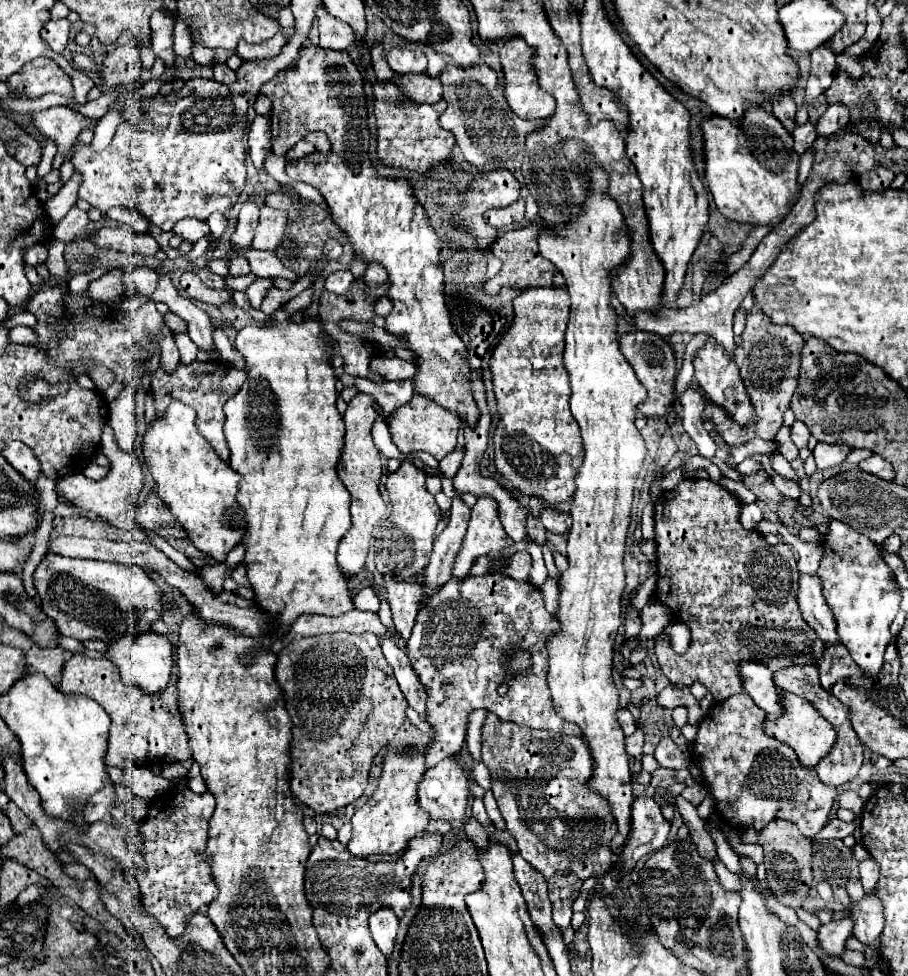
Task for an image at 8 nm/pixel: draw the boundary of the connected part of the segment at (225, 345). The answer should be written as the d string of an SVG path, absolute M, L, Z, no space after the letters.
M216 332L218 334L218 342L216 342L216 346L218 346L218 350L220 350L220 358L222 360L226 360L228 364L232 364L232 366L236 366L236 368L246 368L246 362L244 362L244 356L230 344L230 340L228 340L228 336L224 334L224 332Z

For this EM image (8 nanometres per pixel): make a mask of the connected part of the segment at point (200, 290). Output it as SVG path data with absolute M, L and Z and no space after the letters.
M182 274L180 278L180 286L184 292L188 292L192 298L200 300L200 302L208 302L208 304L214 304L214 306L220 306L220 304L226 304L232 300L232 292L230 290L214 290L214 288L208 288L206 284L200 282L200 278L196 274Z

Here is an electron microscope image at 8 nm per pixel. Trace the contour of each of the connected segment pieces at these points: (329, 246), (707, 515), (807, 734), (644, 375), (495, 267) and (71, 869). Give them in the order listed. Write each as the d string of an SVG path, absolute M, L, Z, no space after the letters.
M328 240L326 246L324 246L324 256L326 256L326 260L328 260L328 262L330 262L330 260L338 260L340 254L342 254L342 246L340 246L336 240Z
M682 480L674 490L662 492L654 502L654 538L658 544L658 584L654 598L664 602L672 610L672 616L684 622L692 632L692 642L684 656L678 656L670 648L670 642L658 636L658 662L672 684L690 686L698 680L718 702L742 692L742 680L736 672L740 660L762 662L770 670L776 670L776 662L778 668L786 668L796 660L806 664L816 662L824 654L822 638L808 628L796 604L796 580L800 576L796 560L786 556L782 544L770 546L758 532L744 530L738 514L738 498L712 480Z
M780 694L778 702L784 708L784 714L778 718L766 716L764 732L768 736L774 736L780 742L788 744L790 748L794 748L798 754L798 760L802 760L804 766L814 768L814 764L818 764L820 756L824 756L824 752L828 752L828 748L834 744L836 730L832 728L832 724L828 724L828 720L824 720L816 712L816 708L812 708L812 704L808 704L808 700L800 700L800 696L796 696L796 694Z
M628 332L620 336L618 344L620 344L620 352L626 356L638 380L642 382L642 386L648 392L648 398L642 404L638 404L638 410L646 418L662 416L670 412L674 404L674 378L676 378L676 358L674 358L674 350L670 342L656 332Z
M484 250L484 254L487 259L487 263L488 263L487 271L485 274L485 281L487 281L490 278L493 278L500 271L502 267L502 263L492 253L489 254L486 250Z
M80 863L65 864L62 865L62 869L68 876L77 880L86 880L92 877L90 870Z

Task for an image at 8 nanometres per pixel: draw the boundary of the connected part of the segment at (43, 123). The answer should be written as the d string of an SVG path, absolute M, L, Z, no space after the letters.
M66 106L48 108L44 112L32 112L32 122L42 132L42 136L52 138L58 146L57 154L53 161L53 168L58 169L63 164L64 154L68 148L76 142L78 134L86 128L96 126L96 120L82 116L80 112L74 112Z

